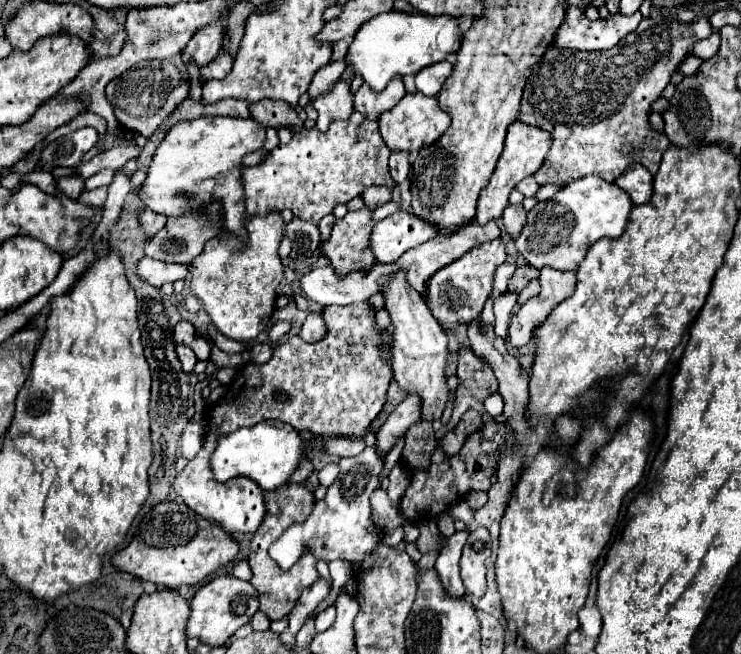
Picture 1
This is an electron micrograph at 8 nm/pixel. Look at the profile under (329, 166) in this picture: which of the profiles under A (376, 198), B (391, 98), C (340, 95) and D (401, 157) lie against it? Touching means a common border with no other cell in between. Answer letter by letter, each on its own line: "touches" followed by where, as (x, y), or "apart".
A: touches (375, 185)
B: touches (364, 115)
C: touches (333, 122)
D: touches (389, 168)

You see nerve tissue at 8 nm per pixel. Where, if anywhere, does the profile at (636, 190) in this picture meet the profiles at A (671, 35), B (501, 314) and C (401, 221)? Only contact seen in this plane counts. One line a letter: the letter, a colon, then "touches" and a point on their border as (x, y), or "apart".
A: touches (633, 164)
B: apart
C: apart

